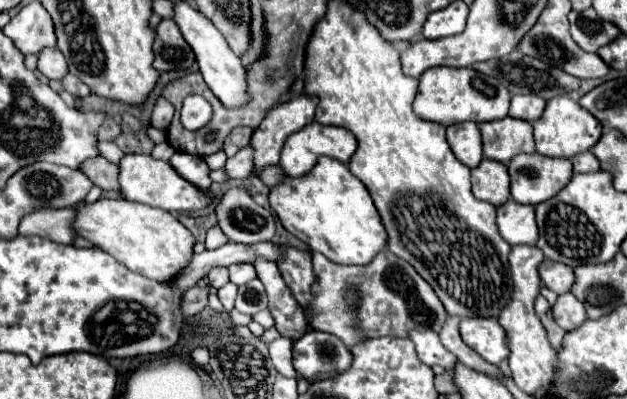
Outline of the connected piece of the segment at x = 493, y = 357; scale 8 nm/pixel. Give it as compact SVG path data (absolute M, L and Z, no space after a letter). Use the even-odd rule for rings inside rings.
M462 318L460 322L462 340L476 350L486 362L498 366L508 358L504 328L494 318Z

